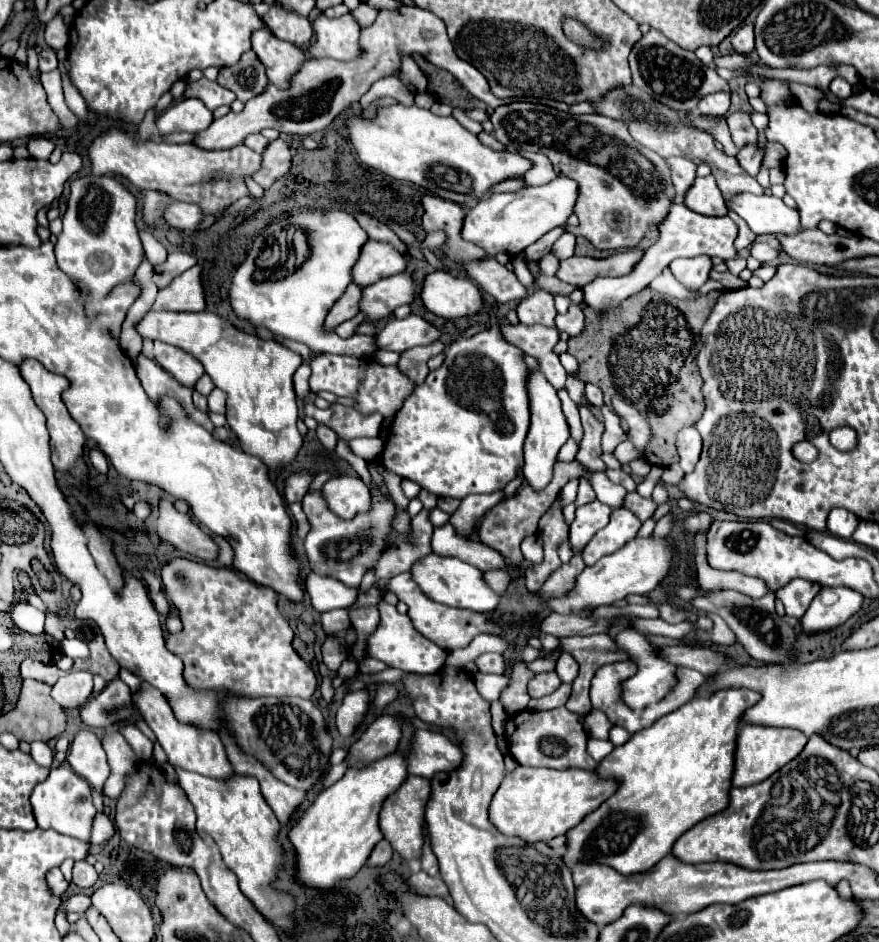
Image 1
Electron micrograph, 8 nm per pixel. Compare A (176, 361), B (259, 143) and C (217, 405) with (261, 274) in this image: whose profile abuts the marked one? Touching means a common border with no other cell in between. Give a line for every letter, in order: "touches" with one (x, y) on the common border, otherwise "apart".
A: apart
B: apart
C: apart

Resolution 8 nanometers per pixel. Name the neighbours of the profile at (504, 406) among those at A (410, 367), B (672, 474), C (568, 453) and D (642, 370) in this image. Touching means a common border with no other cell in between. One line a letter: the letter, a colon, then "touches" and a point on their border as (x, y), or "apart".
A: touches (424, 379)
B: apart
C: apart
D: apart

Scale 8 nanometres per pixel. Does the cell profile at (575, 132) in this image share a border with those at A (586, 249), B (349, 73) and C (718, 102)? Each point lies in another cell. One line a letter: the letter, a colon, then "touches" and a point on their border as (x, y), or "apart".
A: touches (590, 242)
B: touches (504, 104)
C: apart

